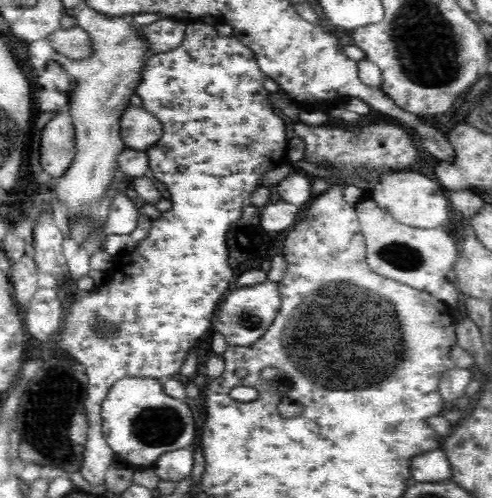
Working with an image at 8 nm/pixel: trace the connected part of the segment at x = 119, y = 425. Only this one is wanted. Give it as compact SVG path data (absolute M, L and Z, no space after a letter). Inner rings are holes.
M138 376L118 379L102 401L101 410L102 431L106 443L114 452L117 461L133 470L151 469L167 452L194 447L200 439L200 431L196 427L191 408L185 399L172 398L166 393L161 379Z

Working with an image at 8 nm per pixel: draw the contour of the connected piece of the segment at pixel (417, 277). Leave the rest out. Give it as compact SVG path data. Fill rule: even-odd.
M370 193L366 199L355 206L357 218L362 226L362 234L366 242L366 260L370 270L381 274L383 277L397 280L421 291L430 292L444 300L450 308L458 304L458 289L456 283L448 281L446 276L450 269L454 268L454 262L458 258L461 249L456 237L450 234L448 228L416 228L398 222L390 213L386 213L374 200L370 198Z

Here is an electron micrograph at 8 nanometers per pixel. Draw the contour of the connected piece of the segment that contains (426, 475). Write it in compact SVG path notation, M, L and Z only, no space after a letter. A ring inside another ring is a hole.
M440 449L410 458L410 469L417 482L446 481L452 477L450 461Z

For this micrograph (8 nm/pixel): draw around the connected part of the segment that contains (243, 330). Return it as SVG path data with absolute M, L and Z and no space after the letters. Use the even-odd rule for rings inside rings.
M266 280L254 286L237 288L226 296L218 307L215 333L222 335L229 345L247 347L254 344L274 322L281 305L280 291L276 282Z

